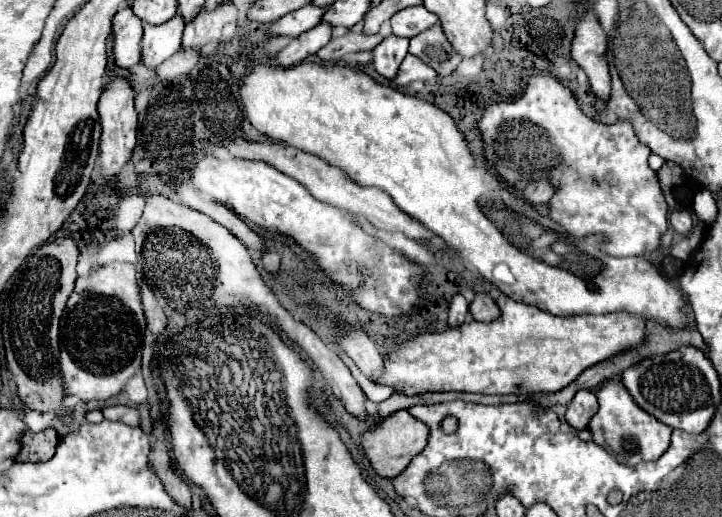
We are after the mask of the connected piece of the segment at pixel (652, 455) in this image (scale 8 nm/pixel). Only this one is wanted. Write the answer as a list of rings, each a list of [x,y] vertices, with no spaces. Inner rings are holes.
[[[619,380],[605,382],[597,394],[597,400],[599,400],[599,412],[593,416],[589,430],[599,432],[603,436],[603,446],[609,452],[613,452],[613,456],[619,462],[635,466],[639,462],[657,460],[669,448],[673,428],[669,428],[663,422],[657,422],[657,418],[645,414],[645,410],[641,410],[629,398],[629,392],[625,390],[625,386],[621,386]]]

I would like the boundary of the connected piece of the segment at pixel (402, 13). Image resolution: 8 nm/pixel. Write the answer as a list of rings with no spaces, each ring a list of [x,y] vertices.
[[[413,6],[413,8],[405,8],[405,10],[399,10],[397,14],[393,14],[391,28],[393,28],[393,34],[397,34],[397,36],[413,38],[415,34],[437,24],[437,20],[439,18],[433,12],[429,12],[425,6]]]

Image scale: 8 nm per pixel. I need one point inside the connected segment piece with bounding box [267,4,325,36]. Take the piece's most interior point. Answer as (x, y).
(295, 23)

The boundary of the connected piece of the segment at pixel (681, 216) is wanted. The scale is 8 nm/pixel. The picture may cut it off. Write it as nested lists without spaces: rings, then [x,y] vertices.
[[[673,210],[669,214],[669,222],[677,234],[689,234],[693,228],[693,218],[687,210]]]

